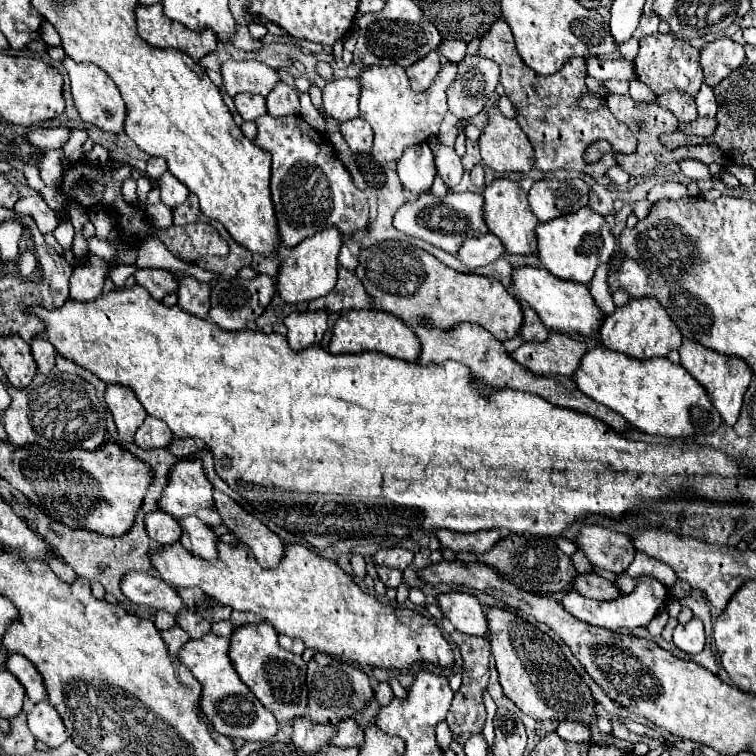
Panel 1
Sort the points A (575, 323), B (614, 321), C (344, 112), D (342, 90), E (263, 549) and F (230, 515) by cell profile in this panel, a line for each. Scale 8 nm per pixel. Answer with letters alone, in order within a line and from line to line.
A
B
C D
E F

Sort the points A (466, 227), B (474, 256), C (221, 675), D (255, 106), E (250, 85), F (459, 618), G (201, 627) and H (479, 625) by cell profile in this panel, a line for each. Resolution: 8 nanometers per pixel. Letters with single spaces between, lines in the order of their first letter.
A
B
C
D
E
F H
G

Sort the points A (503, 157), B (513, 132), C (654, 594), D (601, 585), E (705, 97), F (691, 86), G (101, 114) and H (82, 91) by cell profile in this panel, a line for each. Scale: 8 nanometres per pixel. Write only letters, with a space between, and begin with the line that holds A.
A B
C
D
E
F
G H

